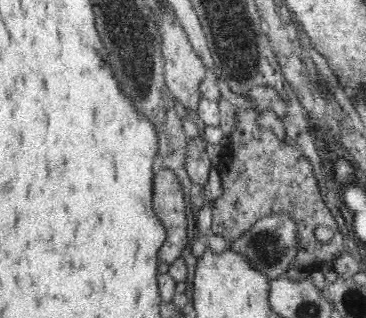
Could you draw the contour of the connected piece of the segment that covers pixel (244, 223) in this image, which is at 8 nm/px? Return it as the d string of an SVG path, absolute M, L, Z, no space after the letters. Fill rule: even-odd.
M246 92L256 107L236 109L237 126L229 128L229 140L225 140L223 150L217 156L217 172L221 175L221 196L213 199L213 231L221 231L226 238L241 236L249 232L257 220L272 213L287 213L297 221L297 256L295 260L303 268L333 260L343 252L343 235L335 218L322 199L313 169L307 157L299 149L293 149L287 140L281 140L273 131L260 130L257 118L263 110L271 110L283 119L287 114L287 104L277 92ZM316 226L329 226L333 230L331 244L323 246L313 238Z

